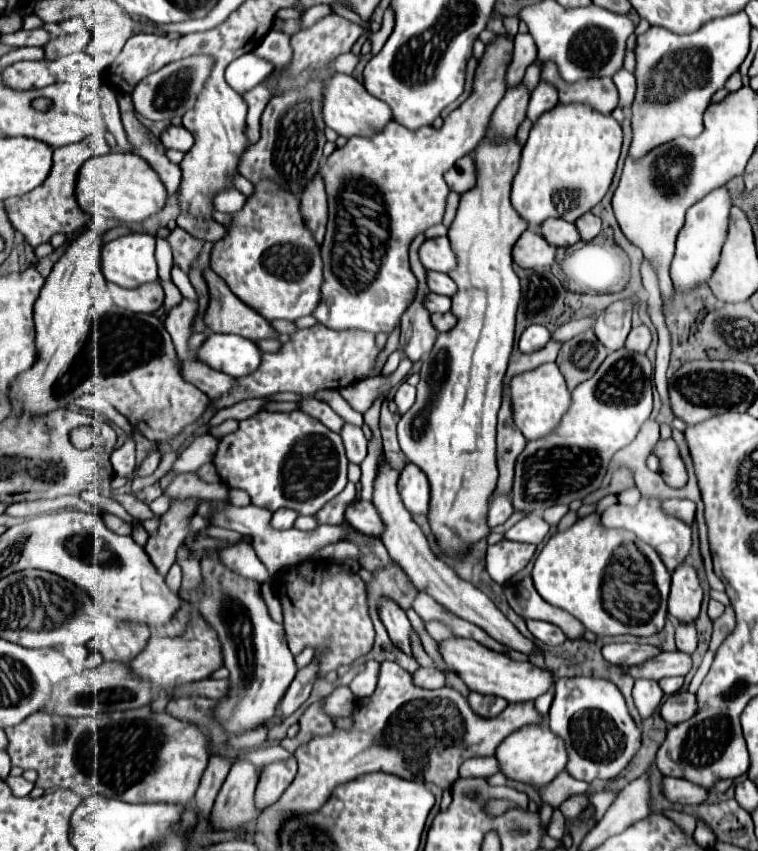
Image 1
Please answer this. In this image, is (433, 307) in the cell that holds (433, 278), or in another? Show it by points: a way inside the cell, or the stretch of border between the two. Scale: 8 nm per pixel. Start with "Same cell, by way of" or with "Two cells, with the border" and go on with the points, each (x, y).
Two cells, with the border (431, 292), (438, 295), (445, 295), (446, 297), (451, 298)

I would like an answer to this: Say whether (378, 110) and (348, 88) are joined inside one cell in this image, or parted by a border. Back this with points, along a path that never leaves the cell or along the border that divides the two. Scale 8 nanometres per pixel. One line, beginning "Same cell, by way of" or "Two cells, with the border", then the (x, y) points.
Same cell, by way of (362, 110)

